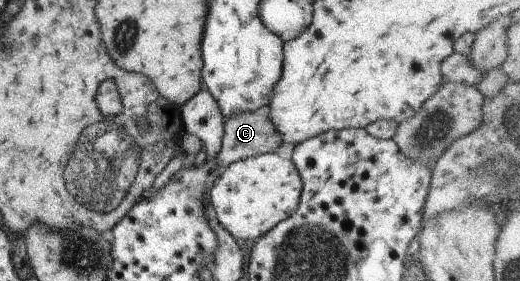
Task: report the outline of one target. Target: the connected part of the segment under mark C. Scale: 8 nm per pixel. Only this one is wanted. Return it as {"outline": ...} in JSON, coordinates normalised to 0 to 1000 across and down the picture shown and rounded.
{"outline":[[[513,381],[485,399],[454,399],[429,423],[425,523],[412,584],[425,616],[450,573],[529,544],[540,516],[542,491],[515,420]]]}

